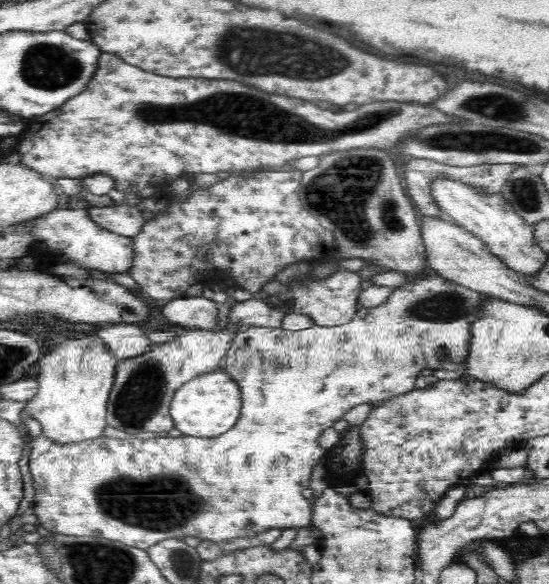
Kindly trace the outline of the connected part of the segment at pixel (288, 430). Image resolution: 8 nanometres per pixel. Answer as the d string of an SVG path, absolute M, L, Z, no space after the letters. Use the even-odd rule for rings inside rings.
M341 268L336 273L329 275L325 279L316 280L301 276L287 284L286 296L291 296L289 311L297 312L313 319L316 324L303 330L283 330L282 328L270 329L265 327L251 327L243 333L238 333L231 342L225 356L225 372L239 384L241 390L241 411L236 424L217 437L193 437L183 434L180 437L160 437L150 439L130 438L120 440L106 436L95 439L59 443L43 435L32 439L32 448L28 459L29 473L33 479L34 502L33 509L37 516L38 525L45 529L65 535L72 536L101 536L109 540L123 542L131 547L138 547L146 550L162 539L185 538L187 536L199 537L202 540L220 542L231 538L253 537L258 533L263 533L267 529L273 528L301 528L311 526L311 511L313 511L314 500L305 498L302 494L304 489L309 488L313 468L325 455L326 450L317 443L317 438L327 427L332 427L333 423L343 418L343 415L352 407L357 407L360 403L381 403L403 395L415 389L415 382L419 373L423 369L443 369L443 359L451 359L455 363L462 364L469 355L469 341L471 339L472 324L479 317L479 309L483 303L487 303L487 295L478 291L470 290L459 283L449 281L437 274L421 277L413 277L398 288L395 288L387 301L377 307L361 308L357 310L358 297L363 291L361 282L363 281L357 273L352 273Z

